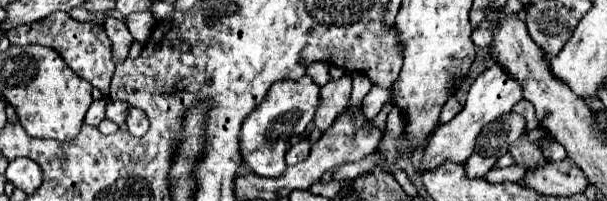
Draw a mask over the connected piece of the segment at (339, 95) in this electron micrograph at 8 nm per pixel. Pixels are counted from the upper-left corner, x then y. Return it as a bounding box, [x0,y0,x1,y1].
[313,72,351,132]

